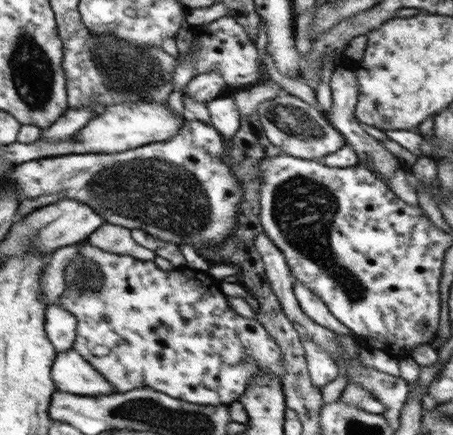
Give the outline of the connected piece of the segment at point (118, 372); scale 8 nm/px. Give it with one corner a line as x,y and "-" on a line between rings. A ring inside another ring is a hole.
90,243
82,245
77,252
84,258
90,258
90,260
94,261
96,268
102,272
102,286
98,290
88,290
88,288
85,290
84,286
66,287
61,294
59,305
77,318
76,340
73,350
78,352
78,355
84,361
90,363
113,386
116,393
126,393
136,390
138,387
148,387
191,404
230,406
230,402
238,400
238,398
241,398
240,394
248,390
249,382
254,380
256,376
266,374
266,376
272,376
272,378
278,378
281,382
283,381
283,377
286,376
286,369
284,369
282,351
280,351
278,344
274,343
270,333
262,327
258,320
250,320
249,317
242,316
233,309
229,300
226,300
226,296
218,290
220,281
216,280
209,272
200,272
200,270
192,270
191,268
183,268
182,270
174,268
171,271
164,272
154,262
144,262
144,266
142,266
142,260
138,260
133,256
106,252
96,248
96,246
92,246

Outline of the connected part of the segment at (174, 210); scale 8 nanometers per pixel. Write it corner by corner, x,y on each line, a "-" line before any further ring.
190,116
183,126
184,128
180,128
178,136
174,136
174,138
145,144
144,146
116,154
78,154
74,152
62,156
46,157
30,162
23,162
22,164
16,165
9,172
7,180
11,182
11,186
24,198
40,198
44,194
60,194
60,198
71,198
72,200
80,200
82,204
88,204
90,208
93,208
104,217
106,223
117,224
130,230
137,228
172,244
192,244
195,248
204,246
210,249
211,242
223,242
223,240
227,240
233,234
235,228
237,228
237,216
239,216
239,204
241,204
241,199
243,198
243,188
241,187
239,178
233,173
231,166
227,163
228,156
226,156
226,161
223,157
225,150
229,148
227,140
214,128
214,125
208,125
208,123

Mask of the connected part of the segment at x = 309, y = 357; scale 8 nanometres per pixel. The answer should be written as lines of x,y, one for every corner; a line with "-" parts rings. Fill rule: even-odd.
302,339
301,343
305,350
307,368
312,384
318,389
324,388
328,382
332,382
338,376
337,364
328,355
328,352
322,351
310,339

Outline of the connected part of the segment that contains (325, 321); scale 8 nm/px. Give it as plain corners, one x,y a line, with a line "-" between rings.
296,280
293,289
300,308
302,308
314,322
321,324
331,332
353,336
350,328
346,328
346,325
342,324
342,321
338,320
330,310
328,310
326,303
320,300
313,292
310,292
304,284

